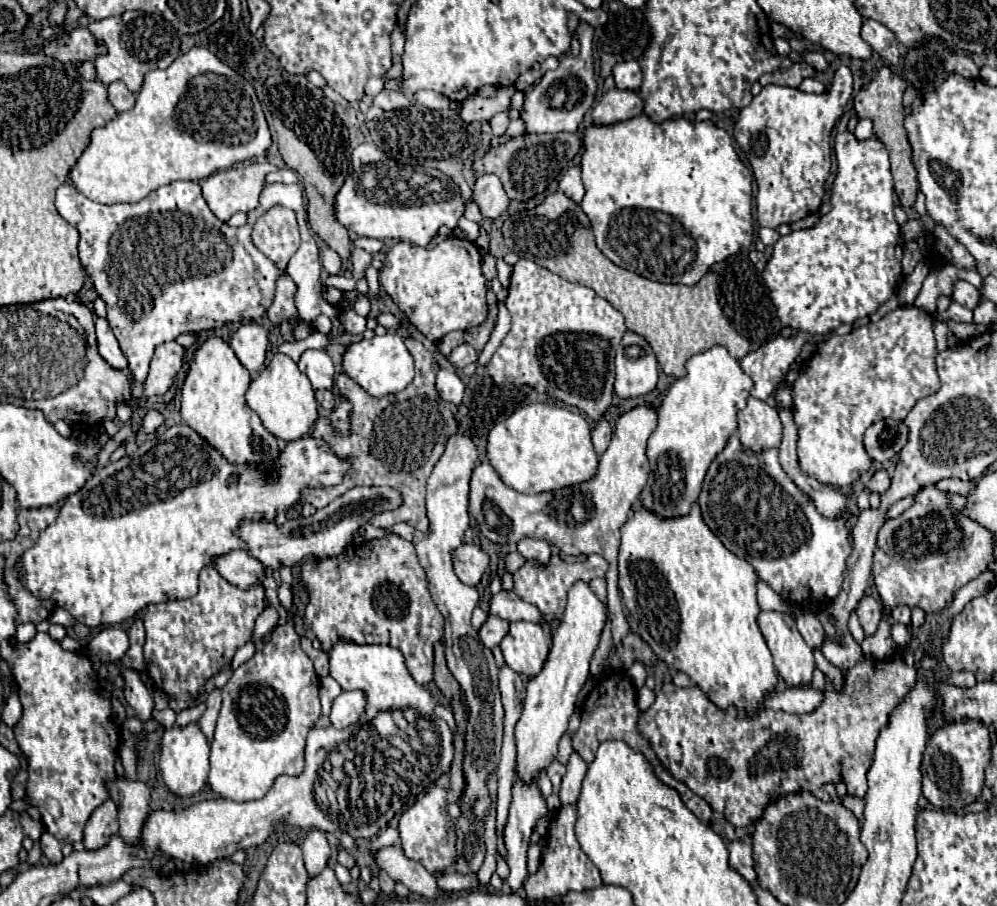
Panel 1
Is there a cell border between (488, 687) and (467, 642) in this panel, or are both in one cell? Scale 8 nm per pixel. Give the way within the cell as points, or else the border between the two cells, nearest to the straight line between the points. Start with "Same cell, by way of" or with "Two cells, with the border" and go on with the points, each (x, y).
Same cell, by way of (483, 663)

